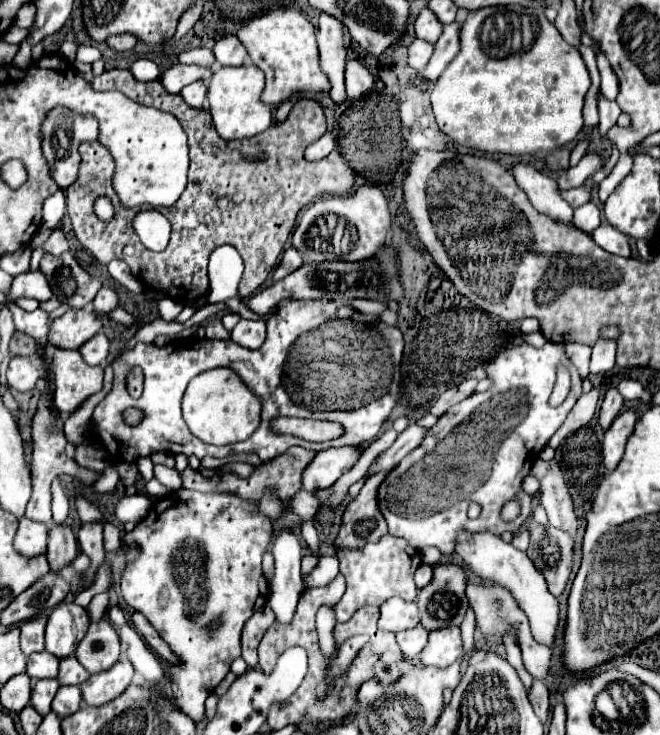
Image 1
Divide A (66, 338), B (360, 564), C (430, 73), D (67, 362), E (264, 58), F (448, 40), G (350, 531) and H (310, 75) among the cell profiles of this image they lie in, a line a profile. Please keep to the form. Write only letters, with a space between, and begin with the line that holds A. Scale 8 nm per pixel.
A
B
C F
D
E H
G

